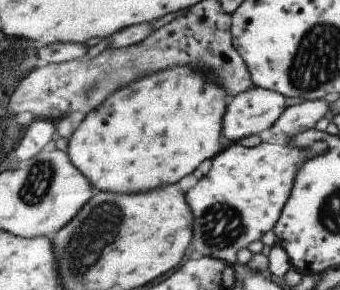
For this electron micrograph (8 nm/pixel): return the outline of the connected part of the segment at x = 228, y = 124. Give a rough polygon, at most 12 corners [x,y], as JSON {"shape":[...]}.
{"shape":[[261,87],[228,99],[221,138],[269,130],[285,96]]}

